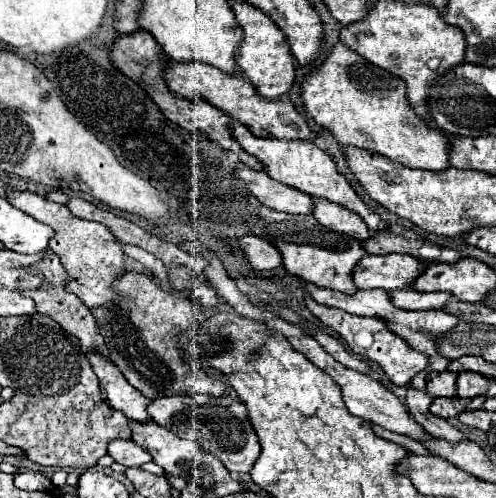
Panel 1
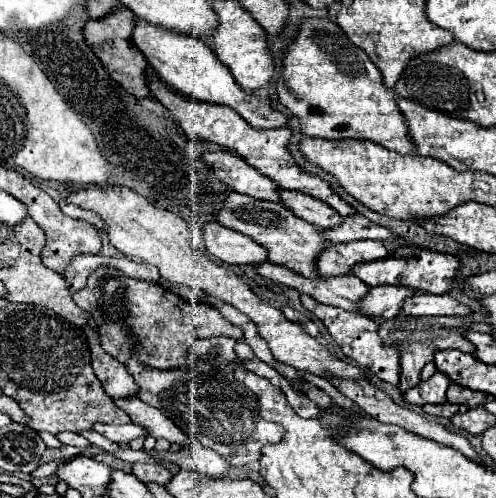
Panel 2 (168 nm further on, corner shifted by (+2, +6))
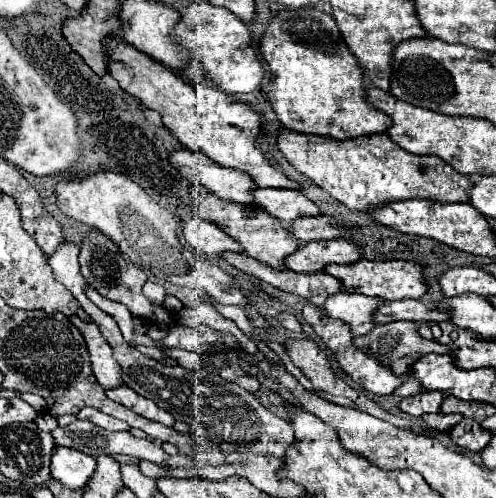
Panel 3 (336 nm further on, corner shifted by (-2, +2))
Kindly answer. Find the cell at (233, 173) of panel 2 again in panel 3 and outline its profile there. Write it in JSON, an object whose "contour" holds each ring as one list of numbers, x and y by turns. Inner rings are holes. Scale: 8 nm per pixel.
{"contour":[[188,148,170,154,170,164,190,182,204,186,208,192,222,200,250,202,250,178,244,172,234,172,232,168,222,168,214,164,208,156,190,152]]}

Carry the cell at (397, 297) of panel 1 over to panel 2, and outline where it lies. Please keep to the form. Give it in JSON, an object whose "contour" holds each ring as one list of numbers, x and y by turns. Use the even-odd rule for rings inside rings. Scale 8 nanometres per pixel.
{"contour":[[378,286,378,288,370,288,370,296,366,296,366,300,362,300,362,314,374,318,376,322,384,322,390,320,392,316,396,316,402,306,404,300,420,294,416,290,410,288,398,288,398,286]]}

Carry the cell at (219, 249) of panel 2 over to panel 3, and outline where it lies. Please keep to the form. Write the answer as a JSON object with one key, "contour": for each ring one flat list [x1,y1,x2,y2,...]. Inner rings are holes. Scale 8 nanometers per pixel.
{"contour":[[192,216,184,224,184,238,196,250,202,250,208,256,218,256,226,250,232,250,232,252,242,250,242,246,234,238,230,238,226,232,222,232,216,224,210,224,198,216]]}

